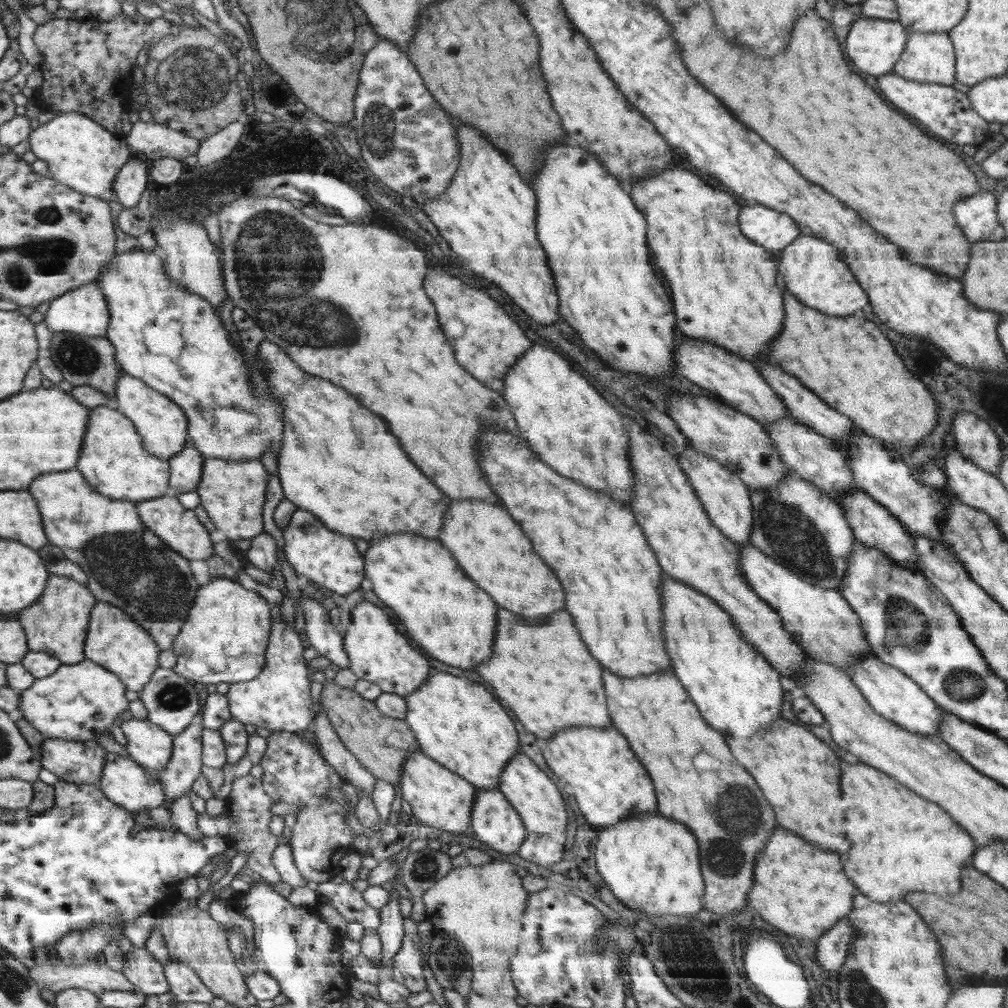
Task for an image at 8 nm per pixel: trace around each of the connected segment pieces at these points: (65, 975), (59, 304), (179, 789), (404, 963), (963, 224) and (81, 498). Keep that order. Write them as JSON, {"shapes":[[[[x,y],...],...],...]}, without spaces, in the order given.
{"shapes":[[[[45,956],[36,966],[28,967],[31,979],[42,989],[52,990],[55,994],[70,988],[91,990],[101,994],[109,990],[136,990],[122,972],[110,969],[106,963],[97,960],[74,966],[72,964],[54,964]]],[[[94,282],[54,299],[44,318],[52,333],[70,331],[87,337],[106,337],[108,320],[107,300]]],[[[191,723],[174,736],[174,749],[171,761],[157,776],[164,790],[164,808],[170,810],[176,798],[191,791],[194,782],[200,777],[203,766],[202,724]]],[[[403,918],[404,938],[399,954],[392,957],[392,979],[403,984],[414,996],[417,992],[427,989],[426,979],[422,971],[422,956],[420,951],[420,934],[417,924],[412,918]]],[[[987,190],[954,206],[956,220],[970,244],[980,240],[998,240],[994,232],[1001,228],[997,219],[997,198]]],[[[68,469],[60,474],[43,474],[36,477],[26,489],[36,499],[44,520],[43,526],[50,542],[62,549],[67,560],[78,564],[88,577],[87,586],[93,590],[98,601],[107,602],[127,611],[132,618],[147,630],[159,645],[159,649],[171,650],[179,636],[184,618],[194,604],[198,582],[190,570],[190,562],[182,560],[180,553],[169,547],[154,531],[148,530],[141,521],[137,503],[116,500],[100,494],[86,481],[78,469]]]]}

